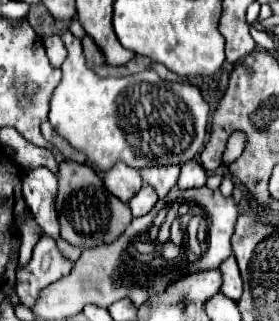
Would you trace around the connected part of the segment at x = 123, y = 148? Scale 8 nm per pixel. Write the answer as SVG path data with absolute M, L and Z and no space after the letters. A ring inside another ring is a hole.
M70 31L60 33L68 57L62 63L62 81L54 89L54 97L50 101L50 125L52 129L64 137L76 151L86 153L88 161L100 169L108 171L114 163L124 161L134 169L154 167L154 165L182 165L184 161L192 161L200 149L204 149L204 141L208 135L208 117L210 107L202 99L202 93L196 85L190 83L174 83L162 81L154 71L142 71L136 75L120 77L120 79L104 79L86 67L86 59L82 53L82 43Z

